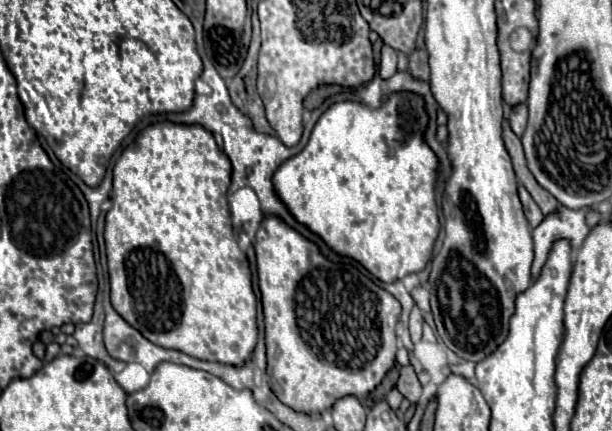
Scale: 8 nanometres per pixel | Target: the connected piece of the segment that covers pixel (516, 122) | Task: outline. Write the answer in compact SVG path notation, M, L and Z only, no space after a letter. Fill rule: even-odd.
M525 103L513 107L511 117L509 117L509 125L517 137L521 137L521 133L525 133L525 125L527 125L527 105Z

